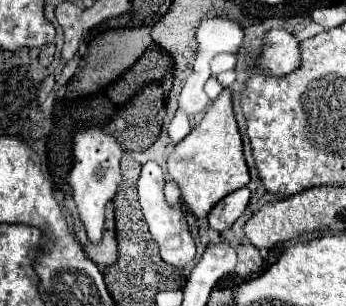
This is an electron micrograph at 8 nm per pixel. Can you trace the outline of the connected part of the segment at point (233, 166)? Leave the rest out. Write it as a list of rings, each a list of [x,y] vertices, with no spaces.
[[[223,89],[221,95],[207,109],[201,123],[175,145],[173,153],[167,159],[169,175],[179,185],[183,201],[189,211],[197,217],[205,217],[211,207],[221,201],[225,195],[241,189],[249,183],[249,169],[243,155],[241,133],[233,115],[233,91]]]

